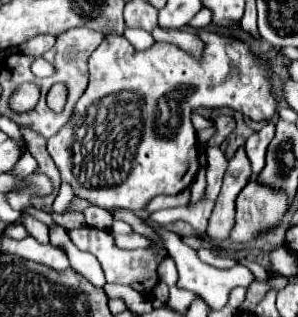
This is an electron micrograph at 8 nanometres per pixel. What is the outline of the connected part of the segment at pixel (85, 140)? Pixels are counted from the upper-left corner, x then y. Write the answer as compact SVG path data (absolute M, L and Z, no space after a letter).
M203 29L197 35L205 43L201 57L191 57L177 45L161 41L155 41L153 47L145 51L137 51L125 35L115 33L105 35L103 43L93 51L89 57L87 91L77 101L67 125L47 141L47 151L59 167L61 179L73 187L77 197L81 195L81 199L109 211L115 207L143 211L151 197L177 195L187 189L199 169L199 147L191 123L195 107L229 107L253 121L269 121L275 117L279 95L271 83L271 59L251 53L249 45L235 37L223 37Z

